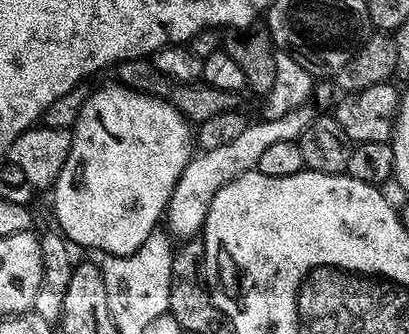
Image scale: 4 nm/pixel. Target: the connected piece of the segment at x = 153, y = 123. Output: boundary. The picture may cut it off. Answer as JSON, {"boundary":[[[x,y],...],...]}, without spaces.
{"boundary":[[[111,85],[100,86],[97,90],[93,89],[89,93],[86,104],[82,108],[75,126],[71,129],[72,147],[66,156],[66,164],[62,164],[60,178],[51,191],[51,194],[53,193],[52,206],[56,209],[56,222],[60,225],[57,226],[59,233],[63,234],[73,247],[89,246],[92,250],[101,250],[101,255],[104,256],[126,256],[140,247],[151,236],[153,230],[161,225],[168,208],[168,201],[174,192],[174,184],[178,184],[178,176],[182,176],[186,164],[194,156],[194,130],[188,119],[177,112],[169,102],[163,102],[161,98],[156,98],[152,94],[143,94],[137,90],[132,90],[129,86]]]}

